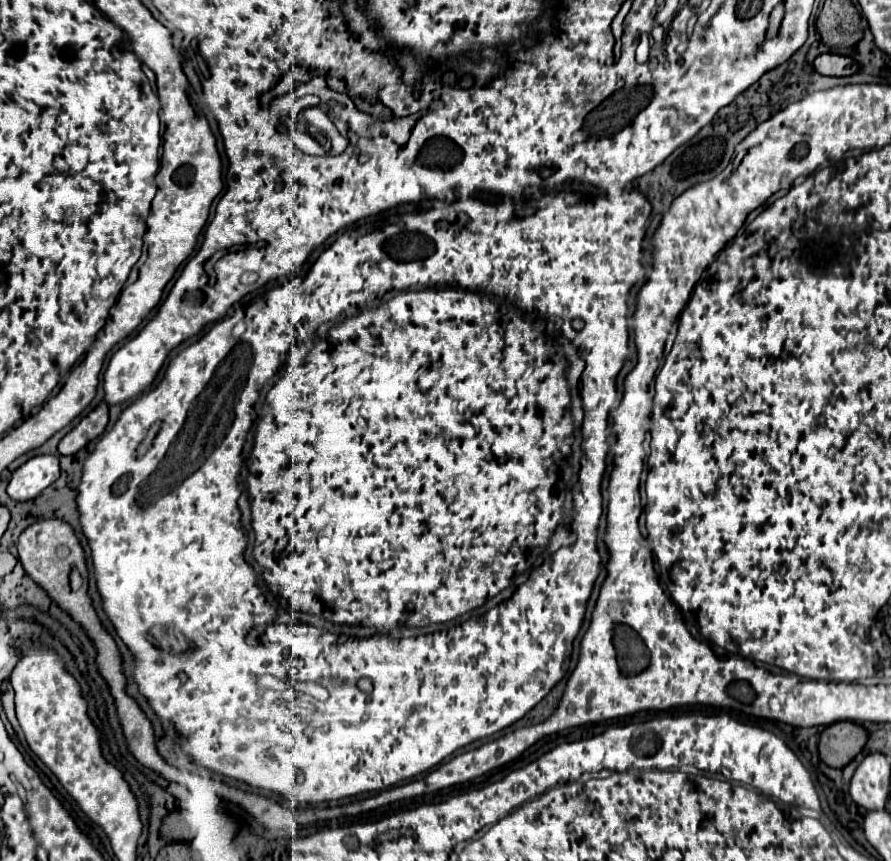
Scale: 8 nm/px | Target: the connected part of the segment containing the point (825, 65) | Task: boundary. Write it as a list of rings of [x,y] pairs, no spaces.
[[[820,54],[814,60],[814,70],[824,76],[850,76],[856,68],[858,64],[852,58],[840,54]]]

